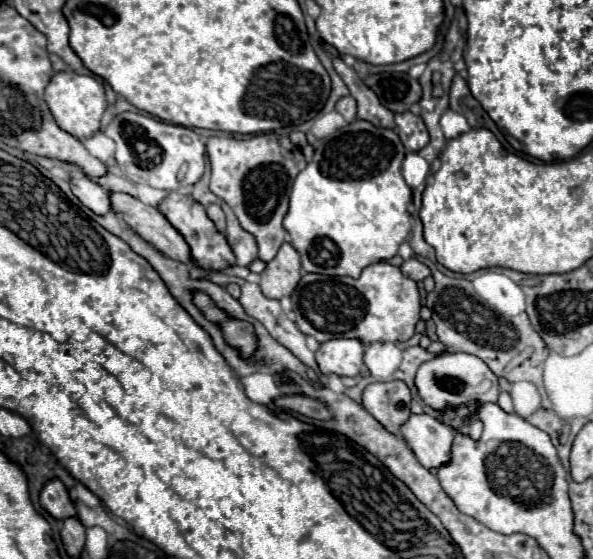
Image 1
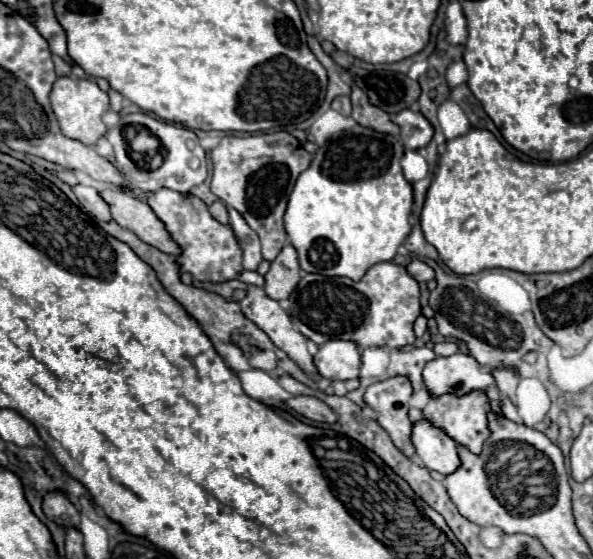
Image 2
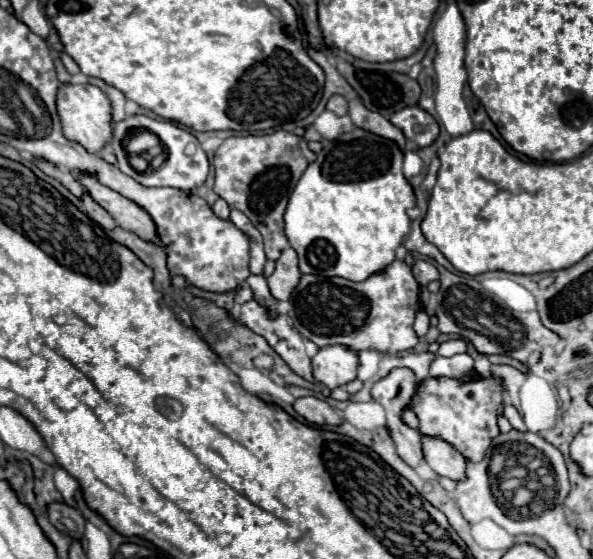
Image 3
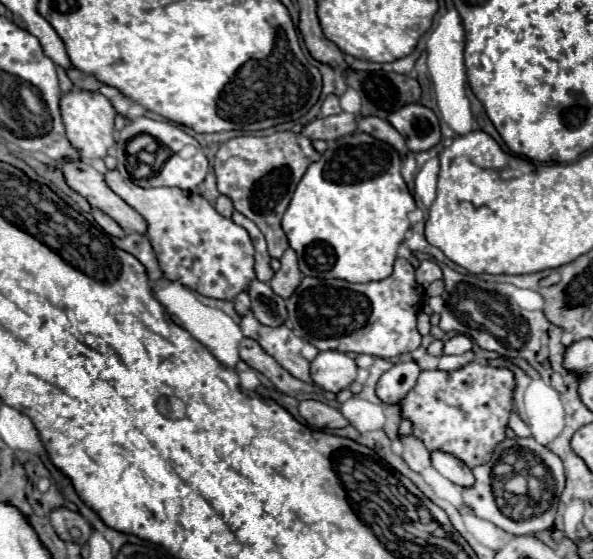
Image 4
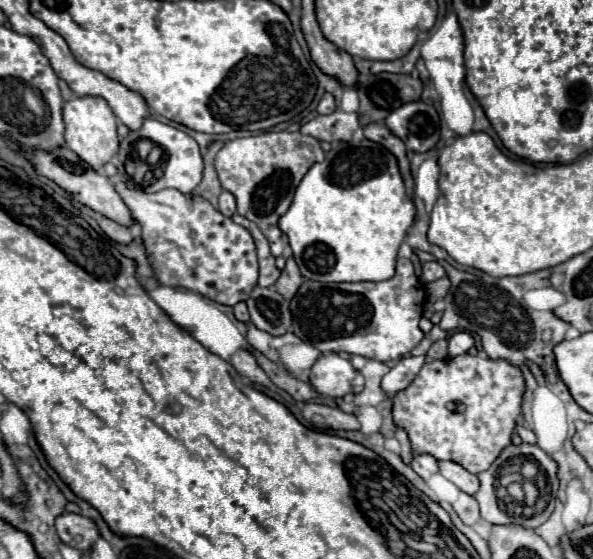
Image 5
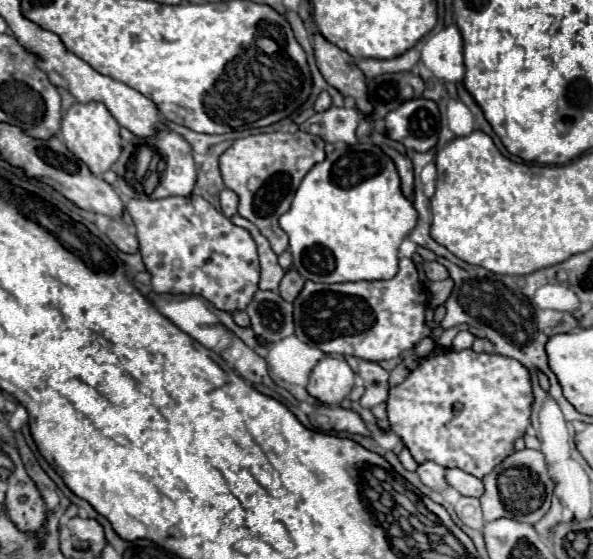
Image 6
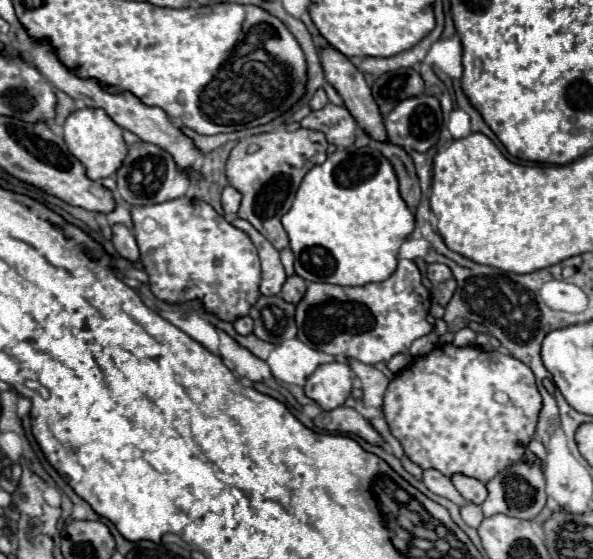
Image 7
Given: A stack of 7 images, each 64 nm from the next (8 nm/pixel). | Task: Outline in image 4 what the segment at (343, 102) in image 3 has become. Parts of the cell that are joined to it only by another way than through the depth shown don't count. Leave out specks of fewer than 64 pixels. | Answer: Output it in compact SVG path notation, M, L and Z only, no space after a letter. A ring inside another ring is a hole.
M328 96L326 100L324 100L324 104L322 104L322 114L324 116L332 116L332 114L340 114L342 112L342 108L340 108L340 100L338 100L338 96Z

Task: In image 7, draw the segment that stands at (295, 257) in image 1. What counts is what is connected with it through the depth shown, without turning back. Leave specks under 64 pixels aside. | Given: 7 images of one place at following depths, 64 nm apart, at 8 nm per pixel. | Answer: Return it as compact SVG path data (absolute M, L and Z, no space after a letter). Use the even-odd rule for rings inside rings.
M294 274L294 276L288 276L288 278L286 278L280 296L282 296L286 302L290 302L290 304L298 304L300 298L304 296L304 292L306 292L306 280Z

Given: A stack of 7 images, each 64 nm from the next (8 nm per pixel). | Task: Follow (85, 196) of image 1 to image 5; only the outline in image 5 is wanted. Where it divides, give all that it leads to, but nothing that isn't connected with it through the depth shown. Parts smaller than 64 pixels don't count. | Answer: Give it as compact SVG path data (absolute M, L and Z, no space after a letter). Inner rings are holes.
M100 218L100 228L104 230L104 234L120 244L128 244L132 240L132 234L130 234L130 228L114 222L114 220L108 220L108 218Z

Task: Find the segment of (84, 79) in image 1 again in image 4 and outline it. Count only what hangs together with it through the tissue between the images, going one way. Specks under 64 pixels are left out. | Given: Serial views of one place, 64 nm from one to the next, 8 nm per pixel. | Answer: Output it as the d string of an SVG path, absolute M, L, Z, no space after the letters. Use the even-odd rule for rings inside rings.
M72 88L70 92L64 92L60 98L60 112L66 128L66 138L74 148L80 150L82 158L94 160L94 158L104 158L108 148L114 146L114 116L116 110L112 102L102 96L100 92L92 90L80 90Z

